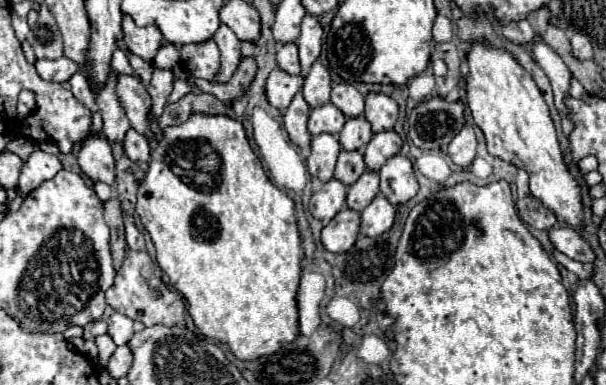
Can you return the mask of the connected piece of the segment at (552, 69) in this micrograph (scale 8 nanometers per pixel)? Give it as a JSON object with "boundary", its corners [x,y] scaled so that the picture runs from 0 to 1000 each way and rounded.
{"boundary":[[[878,106],[875,112],[875,132],[881,143],[881,153],[888,158],[888,169],[898,179],[898,190],[904,195],[911,231],[914,231],[914,268],[917,283],[924,294],[934,294],[934,273],[931,273],[931,247],[941,231],[941,200],[944,190],[937,184],[937,174],[931,169],[931,158],[894,106]]]}

